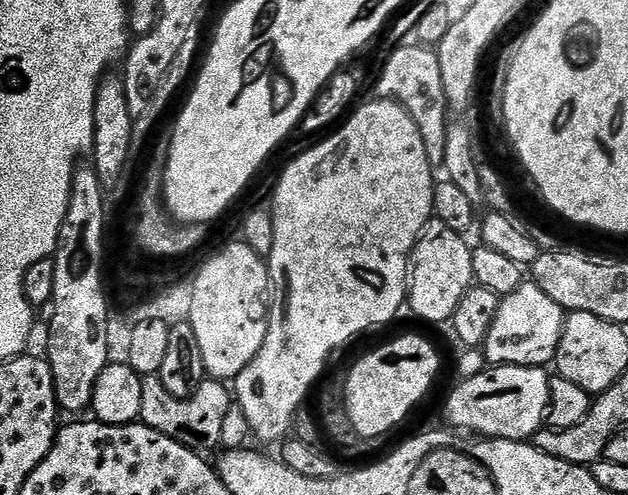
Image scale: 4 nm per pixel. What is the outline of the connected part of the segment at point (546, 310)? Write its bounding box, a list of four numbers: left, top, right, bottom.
[482,281,566,368]

